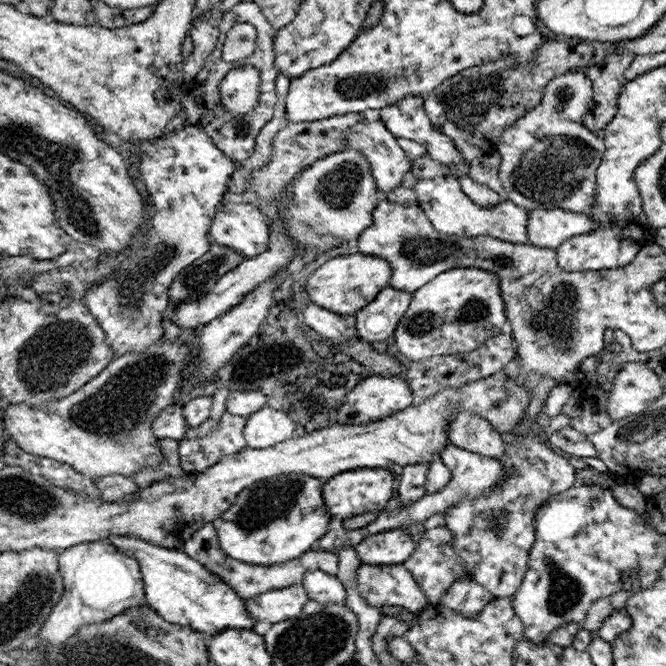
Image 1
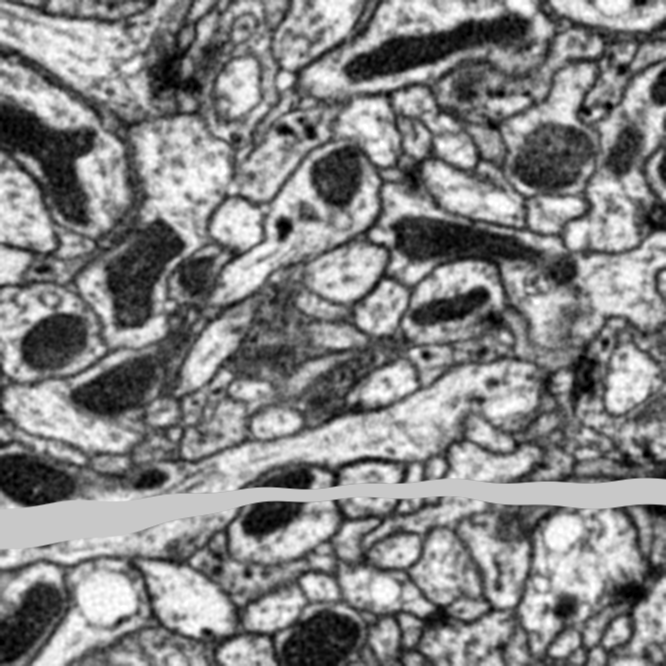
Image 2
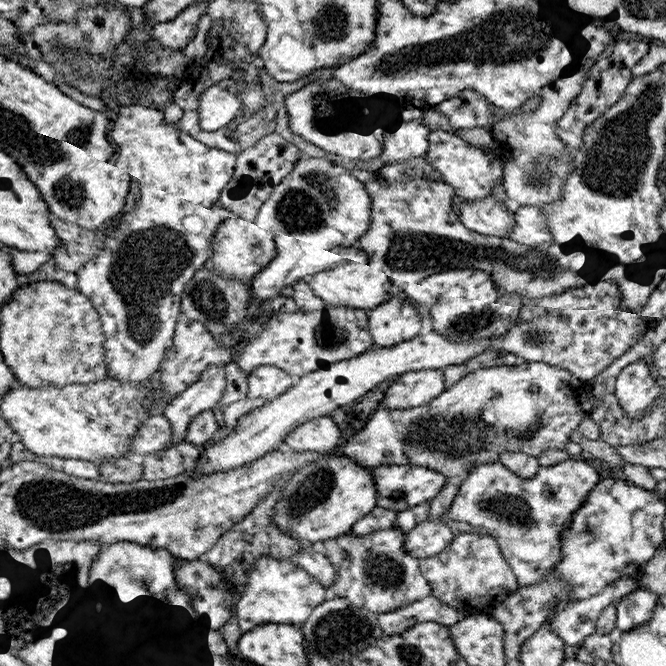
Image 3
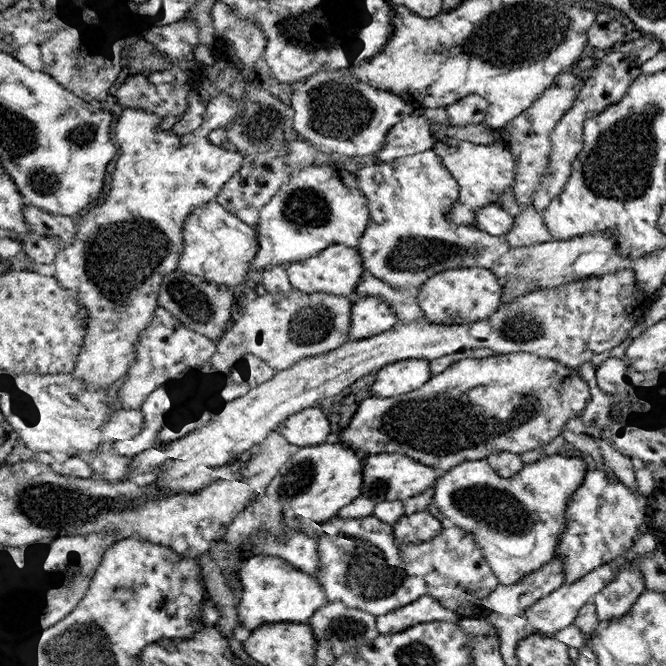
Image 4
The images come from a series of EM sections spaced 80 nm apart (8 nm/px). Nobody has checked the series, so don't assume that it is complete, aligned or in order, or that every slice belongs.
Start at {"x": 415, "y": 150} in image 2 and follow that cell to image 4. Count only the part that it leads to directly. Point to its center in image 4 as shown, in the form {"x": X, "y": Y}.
{"x": 413, "y": 137}

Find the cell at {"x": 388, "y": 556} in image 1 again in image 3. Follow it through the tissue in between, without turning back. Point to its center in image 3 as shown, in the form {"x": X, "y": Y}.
{"x": 425, "y": 541}

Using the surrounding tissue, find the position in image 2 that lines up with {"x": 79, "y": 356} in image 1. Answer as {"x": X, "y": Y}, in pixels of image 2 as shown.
{"x": 78, "y": 344}

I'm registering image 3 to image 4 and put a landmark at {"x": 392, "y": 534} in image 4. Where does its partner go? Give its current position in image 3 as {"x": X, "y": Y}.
{"x": 414, "y": 542}

